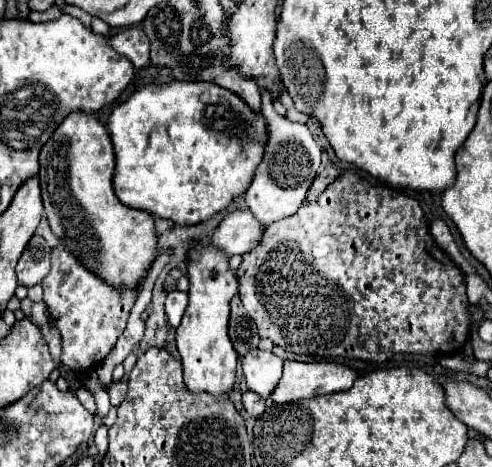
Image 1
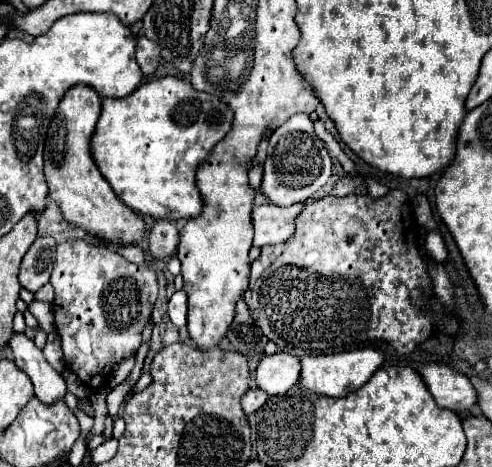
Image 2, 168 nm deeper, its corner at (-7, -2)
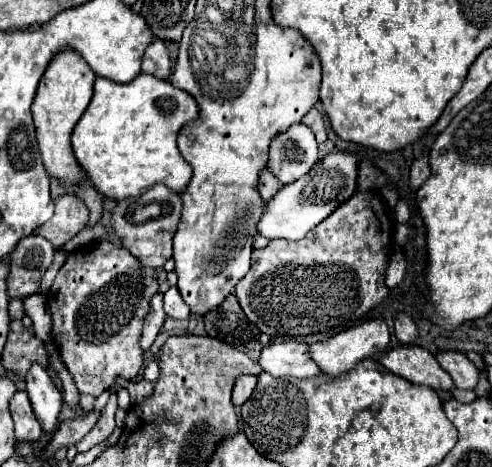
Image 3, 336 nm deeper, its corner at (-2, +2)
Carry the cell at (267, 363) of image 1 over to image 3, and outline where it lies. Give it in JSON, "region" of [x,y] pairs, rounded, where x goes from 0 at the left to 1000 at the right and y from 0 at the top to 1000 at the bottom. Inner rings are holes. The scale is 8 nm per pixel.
{"region":[[[604,730],[539,743],[530,752],[526,782],[530,794],[551,799],[555,807],[620,812],[620,807],[648,803],[648,786],[628,764],[628,743]]]}

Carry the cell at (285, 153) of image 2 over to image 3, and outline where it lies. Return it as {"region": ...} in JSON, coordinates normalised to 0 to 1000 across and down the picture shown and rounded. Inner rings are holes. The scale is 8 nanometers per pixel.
{"region":[[[600,263],[551,302],[543,362],[567,383],[571,396],[587,396],[591,388],[624,375],[644,345],[648,332],[640,289],[616,263]]]}

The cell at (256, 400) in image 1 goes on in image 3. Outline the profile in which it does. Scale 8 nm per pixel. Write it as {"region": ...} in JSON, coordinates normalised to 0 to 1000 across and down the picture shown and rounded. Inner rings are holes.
{"region":[[[490,803],[474,829],[474,867],[490,872],[510,850],[510,842],[518,837],[518,824],[522,824],[518,803]]]}

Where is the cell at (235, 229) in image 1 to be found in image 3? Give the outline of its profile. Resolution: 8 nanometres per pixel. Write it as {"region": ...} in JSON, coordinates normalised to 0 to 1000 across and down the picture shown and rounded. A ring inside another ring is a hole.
{"region":[[[673,328],[657,336],[632,370],[612,379],[608,388],[579,396],[563,409],[555,426],[539,435],[535,465],[522,478],[526,503],[543,512],[575,507],[591,516],[616,512],[640,482],[648,482],[661,465],[669,465],[693,435],[701,435],[722,413],[726,392],[726,340],[709,328]]]}

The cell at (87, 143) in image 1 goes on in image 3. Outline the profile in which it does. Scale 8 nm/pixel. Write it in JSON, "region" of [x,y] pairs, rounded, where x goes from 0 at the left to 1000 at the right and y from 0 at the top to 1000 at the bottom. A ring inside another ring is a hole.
{"region":[[[128,109],[112,118],[108,131],[100,135],[79,178],[67,229],[63,229],[67,259],[75,272],[75,306],[79,306],[79,323],[87,336],[87,353],[100,379],[116,383],[120,392],[136,400],[157,400],[181,388],[181,375],[157,349],[152,328],[144,319],[144,285],[189,208],[189,173],[193,173],[193,156],[185,156],[181,139],[161,122],[161,113]]]}

